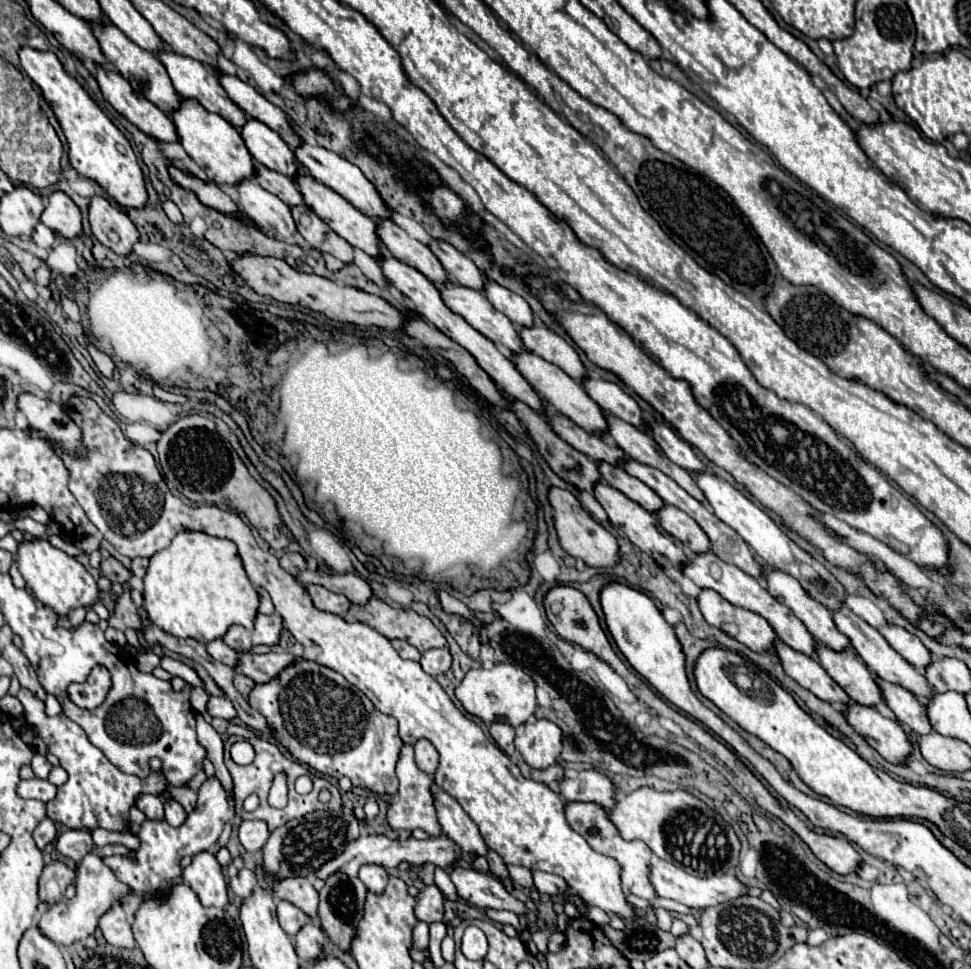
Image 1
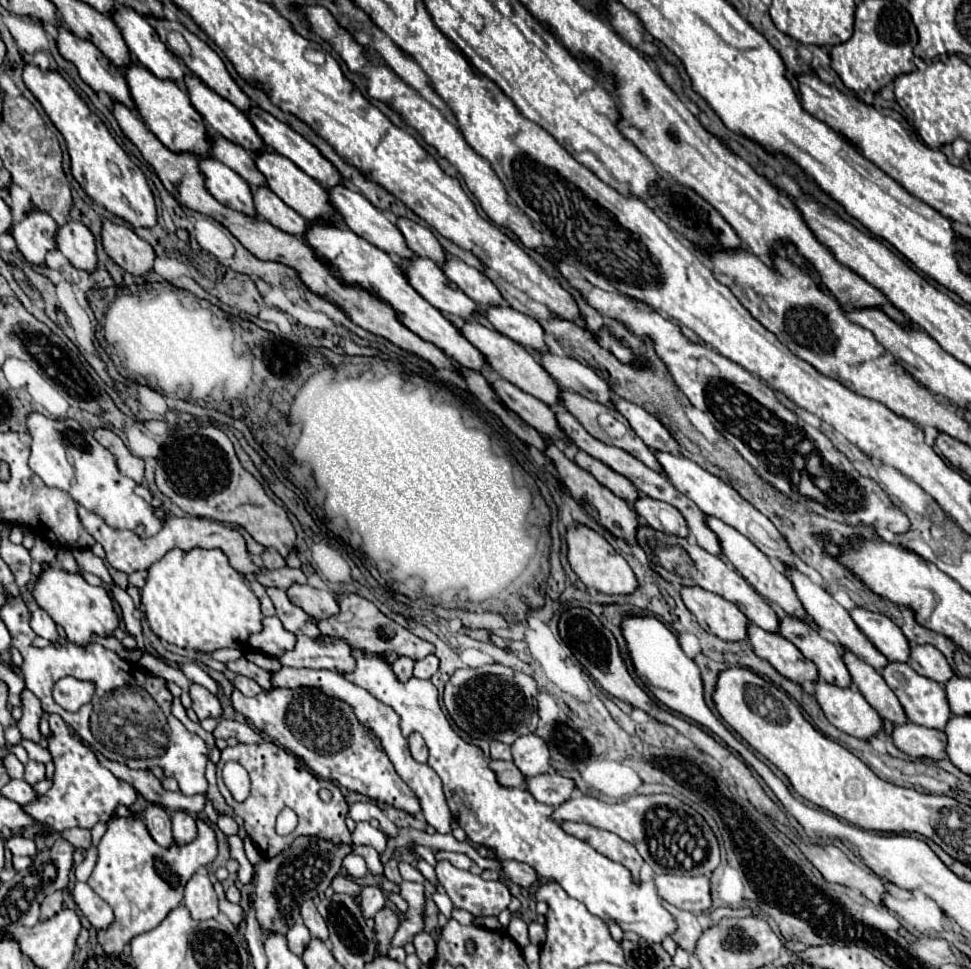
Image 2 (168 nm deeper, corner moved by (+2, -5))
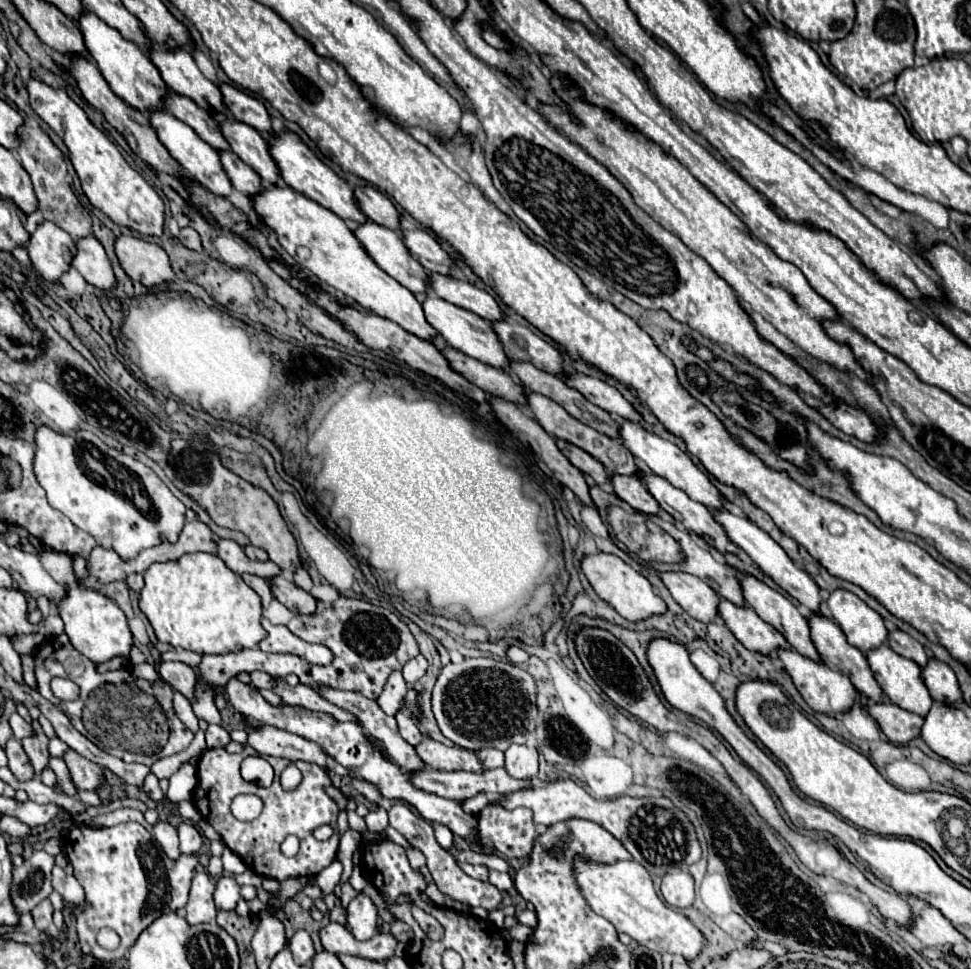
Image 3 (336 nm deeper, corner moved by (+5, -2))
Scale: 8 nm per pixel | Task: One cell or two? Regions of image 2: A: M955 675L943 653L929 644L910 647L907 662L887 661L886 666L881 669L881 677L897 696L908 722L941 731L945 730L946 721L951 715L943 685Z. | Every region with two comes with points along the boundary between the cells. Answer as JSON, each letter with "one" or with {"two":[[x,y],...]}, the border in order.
{"A":{"two":[[906,663],[922,675],[930,677],[942,685]]}}

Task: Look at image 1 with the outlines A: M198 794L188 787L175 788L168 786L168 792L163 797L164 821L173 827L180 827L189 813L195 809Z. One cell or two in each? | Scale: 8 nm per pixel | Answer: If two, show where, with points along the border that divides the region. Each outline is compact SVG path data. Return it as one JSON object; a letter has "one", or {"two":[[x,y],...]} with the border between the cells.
{"A":{"two":[[167,795],[172,796],[188,813]]}}

